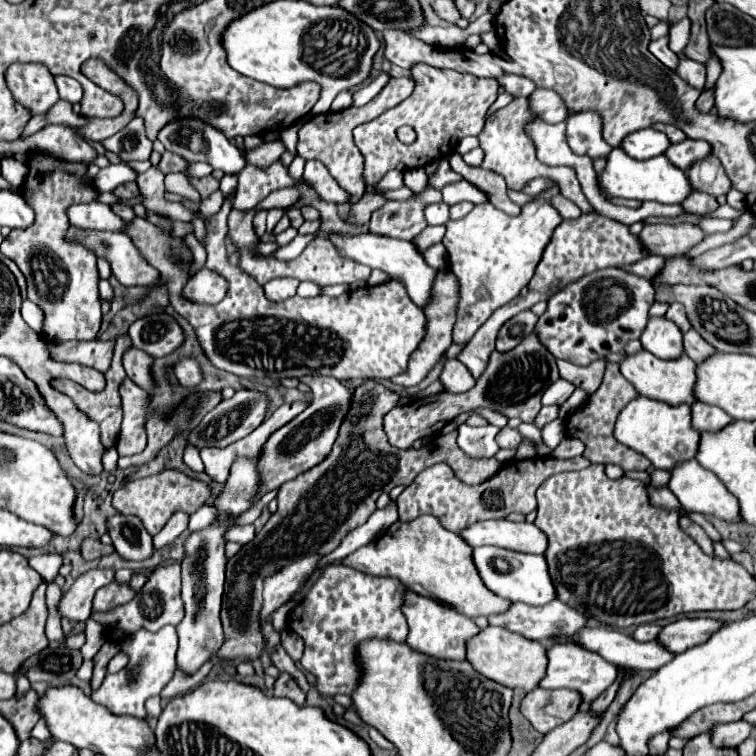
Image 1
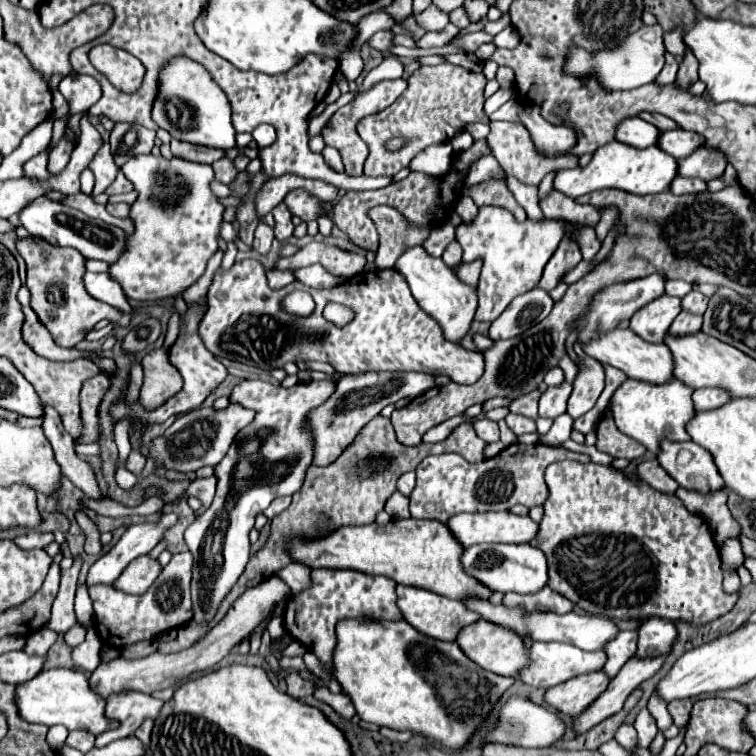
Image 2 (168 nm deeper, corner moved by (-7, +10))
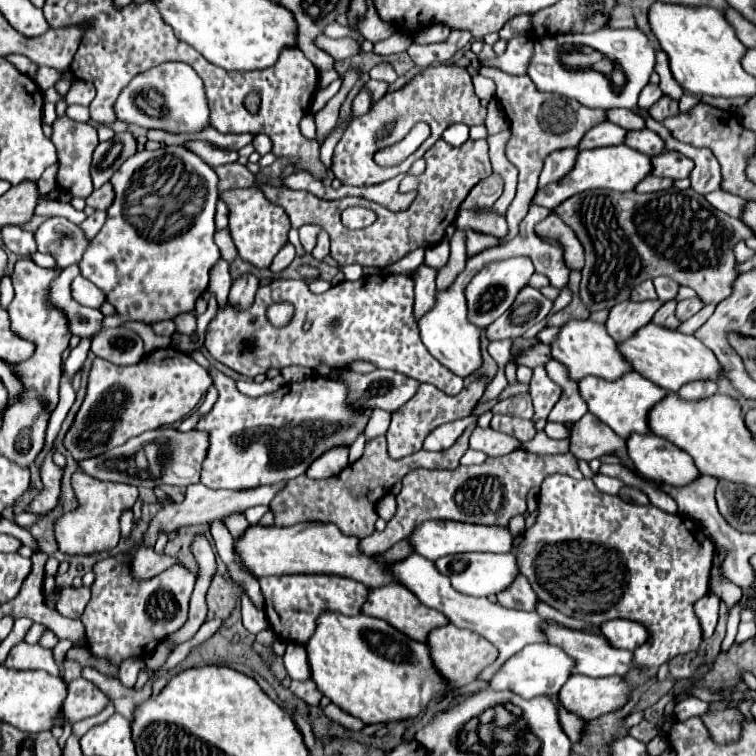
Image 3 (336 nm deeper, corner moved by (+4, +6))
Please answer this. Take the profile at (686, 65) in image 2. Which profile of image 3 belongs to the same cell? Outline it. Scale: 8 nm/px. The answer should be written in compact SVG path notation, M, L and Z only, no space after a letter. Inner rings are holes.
M663 96L661 102L657 102L657 104L649 110L649 114L651 114L657 122L663 122L665 118L671 118L673 114L679 114L679 104L677 104L677 100L671 100L671 98Z

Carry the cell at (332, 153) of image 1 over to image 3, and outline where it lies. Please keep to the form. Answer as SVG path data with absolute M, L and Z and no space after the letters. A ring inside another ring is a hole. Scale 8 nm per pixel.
M369 80L365 88L371 90L371 94L373 94L373 102L377 102L377 100L387 92L389 84L387 84L387 82L381 82L381 80Z

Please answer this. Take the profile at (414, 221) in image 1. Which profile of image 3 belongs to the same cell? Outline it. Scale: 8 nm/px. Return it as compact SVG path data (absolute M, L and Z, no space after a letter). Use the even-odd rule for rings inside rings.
M353 206L353 208L347 208L343 214L343 224L349 228L349 230L361 230L361 228L367 228L375 222L375 212L369 210L369 208L361 208L361 206Z

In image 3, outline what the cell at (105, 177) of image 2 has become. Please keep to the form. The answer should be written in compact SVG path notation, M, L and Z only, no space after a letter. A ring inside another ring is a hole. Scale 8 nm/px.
M61 116L53 122L53 134L51 134L51 142L57 148L57 184L61 186L61 190L71 192L73 196L81 196L87 198L93 192L93 184L91 184L91 176L89 176L89 164L91 164L91 154L97 148L99 140L97 140L97 130L93 124L85 122L73 122L67 116Z

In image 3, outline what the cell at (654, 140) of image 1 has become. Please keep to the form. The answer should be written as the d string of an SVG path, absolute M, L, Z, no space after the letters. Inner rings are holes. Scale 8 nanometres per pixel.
M609 120L593 126L585 136L583 140L579 142L579 148L581 150L587 150L587 148L601 148L601 146L617 146L617 144L623 144L625 142L625 130L617 124L611 124Z

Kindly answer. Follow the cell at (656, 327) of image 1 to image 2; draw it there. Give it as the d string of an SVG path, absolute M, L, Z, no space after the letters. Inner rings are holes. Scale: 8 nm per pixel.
M664 294L654 302L650 302L648 306L644 306L642 310L638 310L630 320L630 328L648 342L664 344L668 330L676 314L680 314L680 310L682 310L680 298L672 298Z

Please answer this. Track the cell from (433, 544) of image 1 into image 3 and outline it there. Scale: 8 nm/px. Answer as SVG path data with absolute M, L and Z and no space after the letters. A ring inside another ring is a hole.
M303 522L287 528L277 526L261 526L251 524L247 530L235 540L233 550L239 554L241 564L255 576L283 576L283 574L337 574L351 580L357 580L365 586L383 586L395 582L389 572L387 564L403 560L411 554L409 544L403 540L395 544L391 550L383 554L381 560L375 556L365 556L359 552L359 540L353 536L345 536L335 524L323 522Z

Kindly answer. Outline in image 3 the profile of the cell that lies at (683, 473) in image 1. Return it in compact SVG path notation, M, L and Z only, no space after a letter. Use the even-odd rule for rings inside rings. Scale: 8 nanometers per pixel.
M629 434L627 452L635 468L649 480L685 486L699 476L689 454L655 434Z

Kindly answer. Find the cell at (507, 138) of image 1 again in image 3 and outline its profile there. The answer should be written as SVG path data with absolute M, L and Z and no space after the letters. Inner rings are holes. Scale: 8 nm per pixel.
M493 99L487 105L487 120L485 120L487 132L497 134L509 127L509 120L496 99Z

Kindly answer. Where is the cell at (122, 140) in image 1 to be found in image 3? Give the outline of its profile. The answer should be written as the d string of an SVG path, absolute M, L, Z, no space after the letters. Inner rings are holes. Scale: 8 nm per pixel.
M129 132L115 134L111 140L101 142L93 152L91 162L91 178L93 186L101 188L105 182L111 180L111 176L119 170L119 166L135 154L135 138Z

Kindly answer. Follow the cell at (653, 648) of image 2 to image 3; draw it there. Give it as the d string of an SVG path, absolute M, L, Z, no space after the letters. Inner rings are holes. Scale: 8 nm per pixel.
M609 620L601 624L601 632L605 636L605 640L615 646L615 648L623 648L623 650L635 650L637 646L641 646L641 642L647 640L647 630L645 626L631 622L631 620Z

